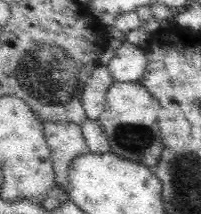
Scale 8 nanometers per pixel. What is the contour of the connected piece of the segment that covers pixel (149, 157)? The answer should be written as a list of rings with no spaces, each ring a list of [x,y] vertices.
[[[111,82],[105,93],[103,113],[97,121],[109,142],[110,152],[121,158],[128,158],[129,161],[141,162],[147,168],[153,169],[160,160],[164,147],[156,116],[160,110],[157,99],[149,95],[143,85],[136,82]]]

